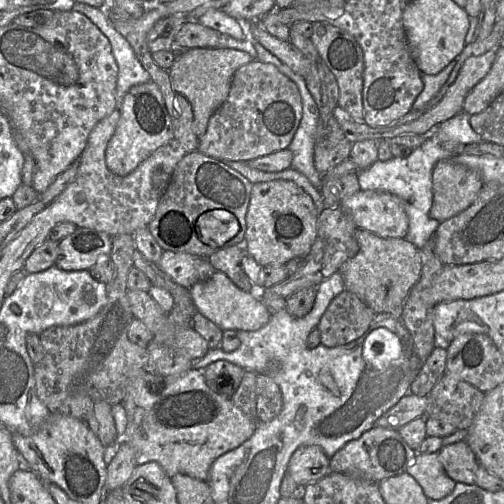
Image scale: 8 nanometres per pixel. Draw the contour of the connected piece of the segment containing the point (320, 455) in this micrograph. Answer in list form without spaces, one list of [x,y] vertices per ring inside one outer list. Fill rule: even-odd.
[[[317,445],[300,446],[292,454],[287,474],[299,488],[314,483],[330,472],[330,458]]]

